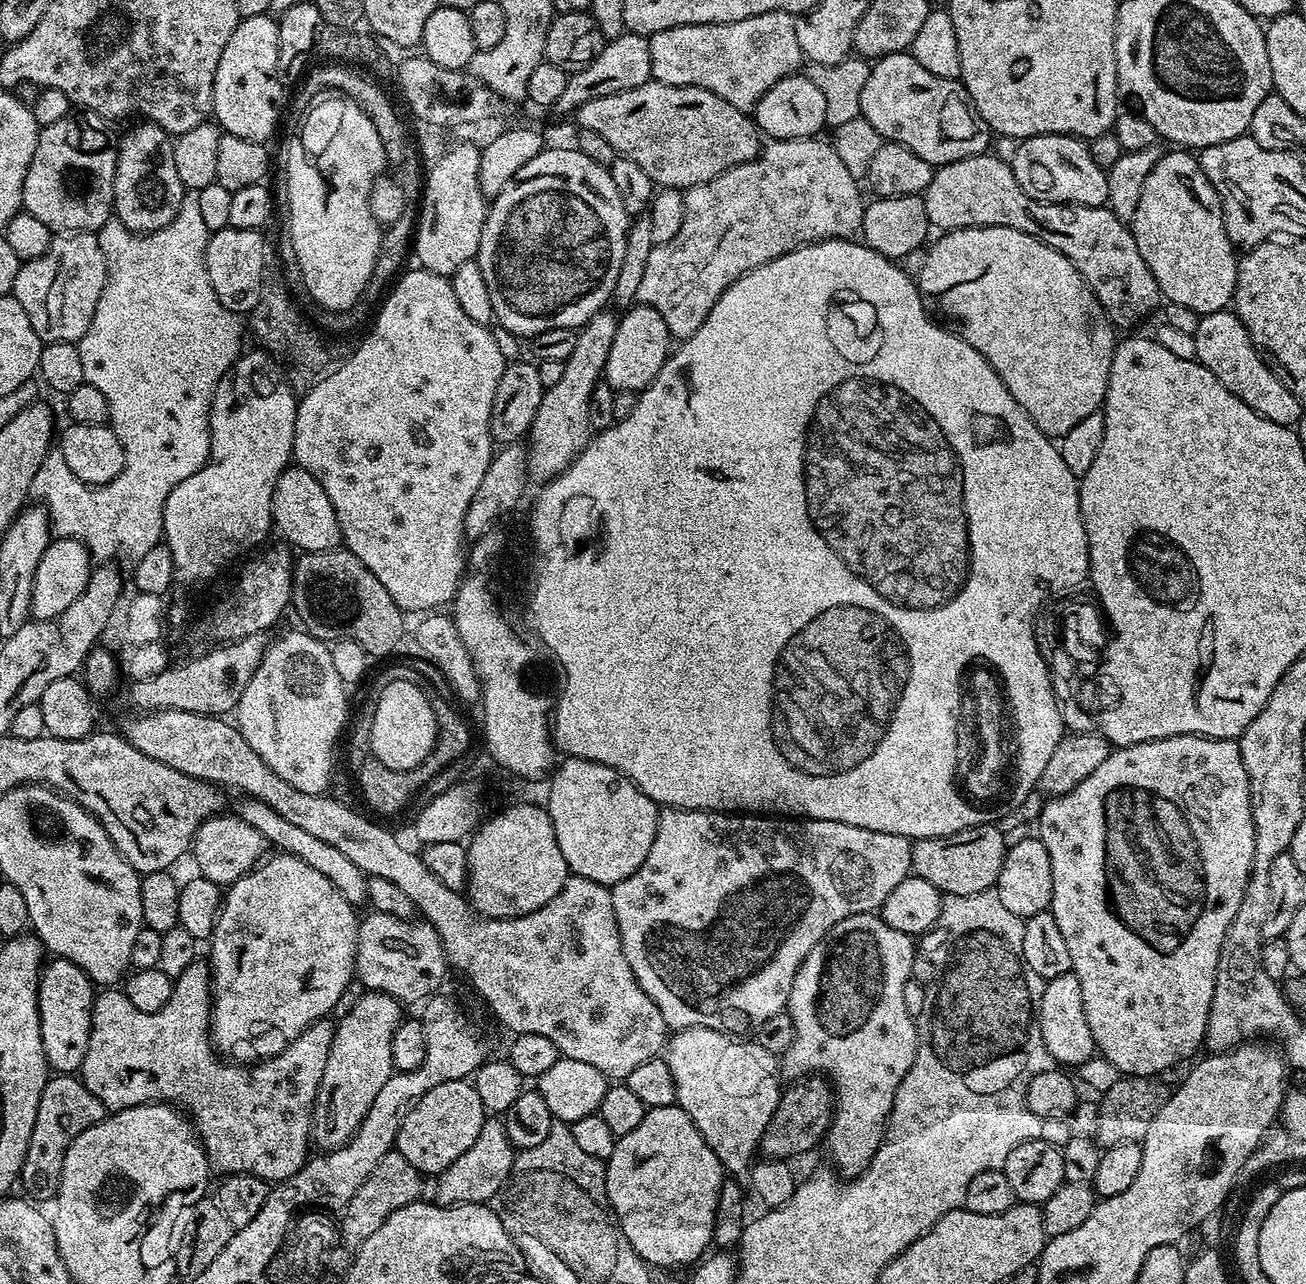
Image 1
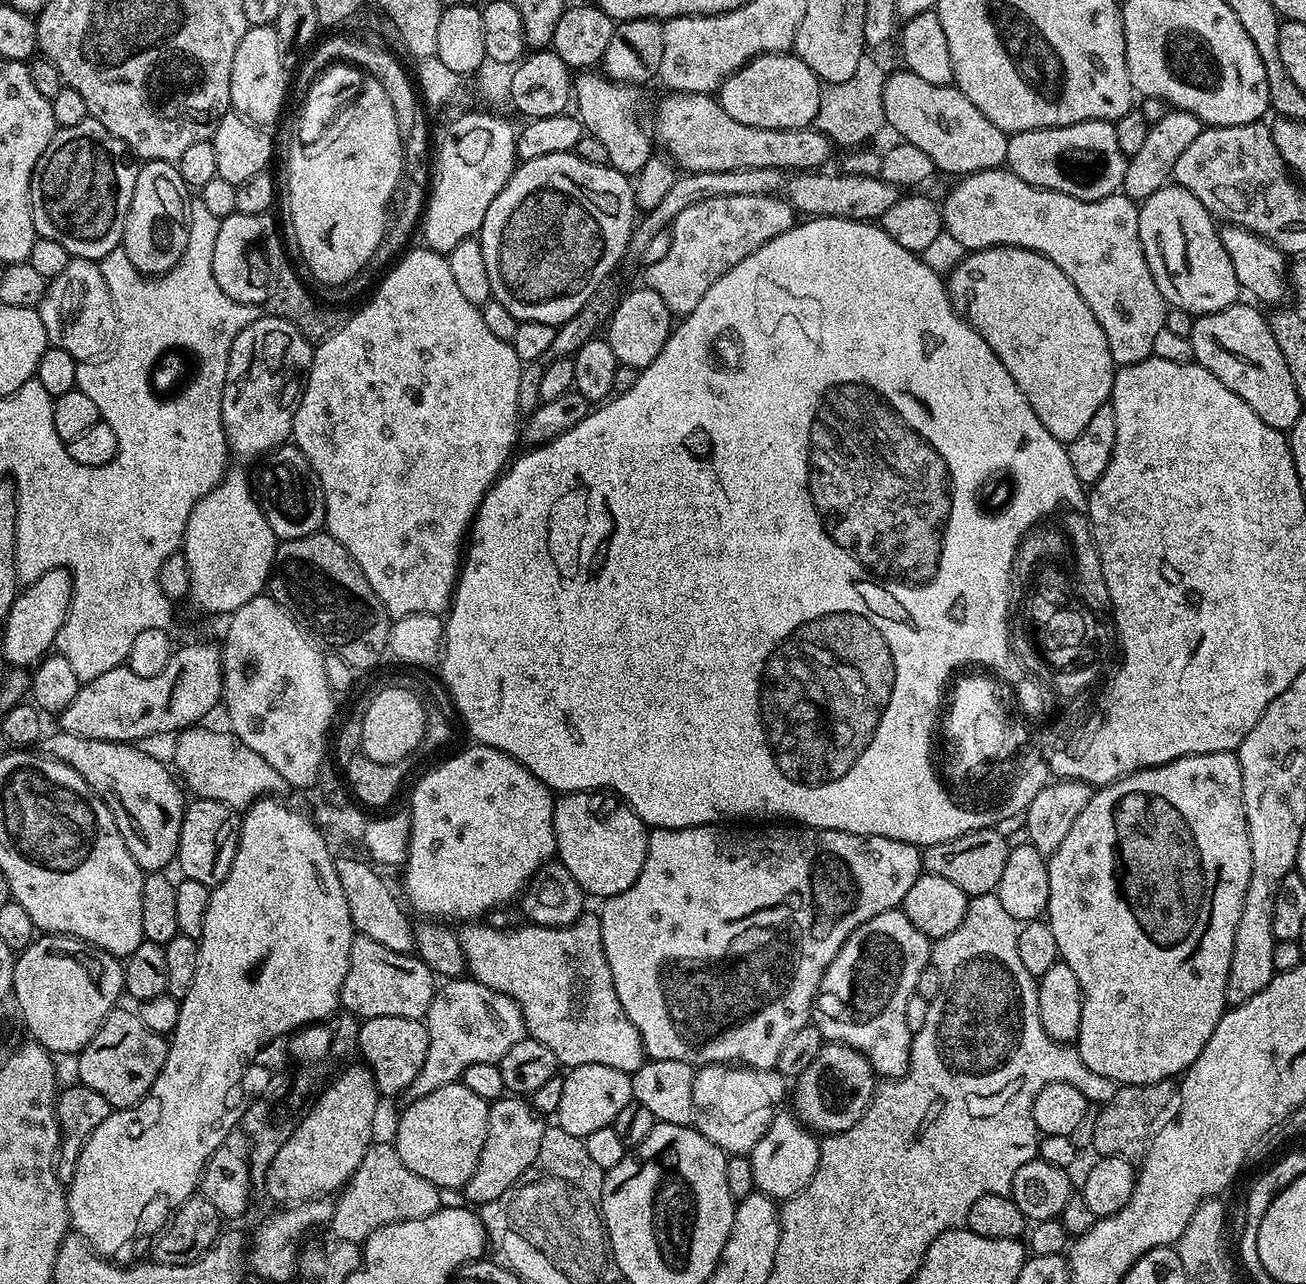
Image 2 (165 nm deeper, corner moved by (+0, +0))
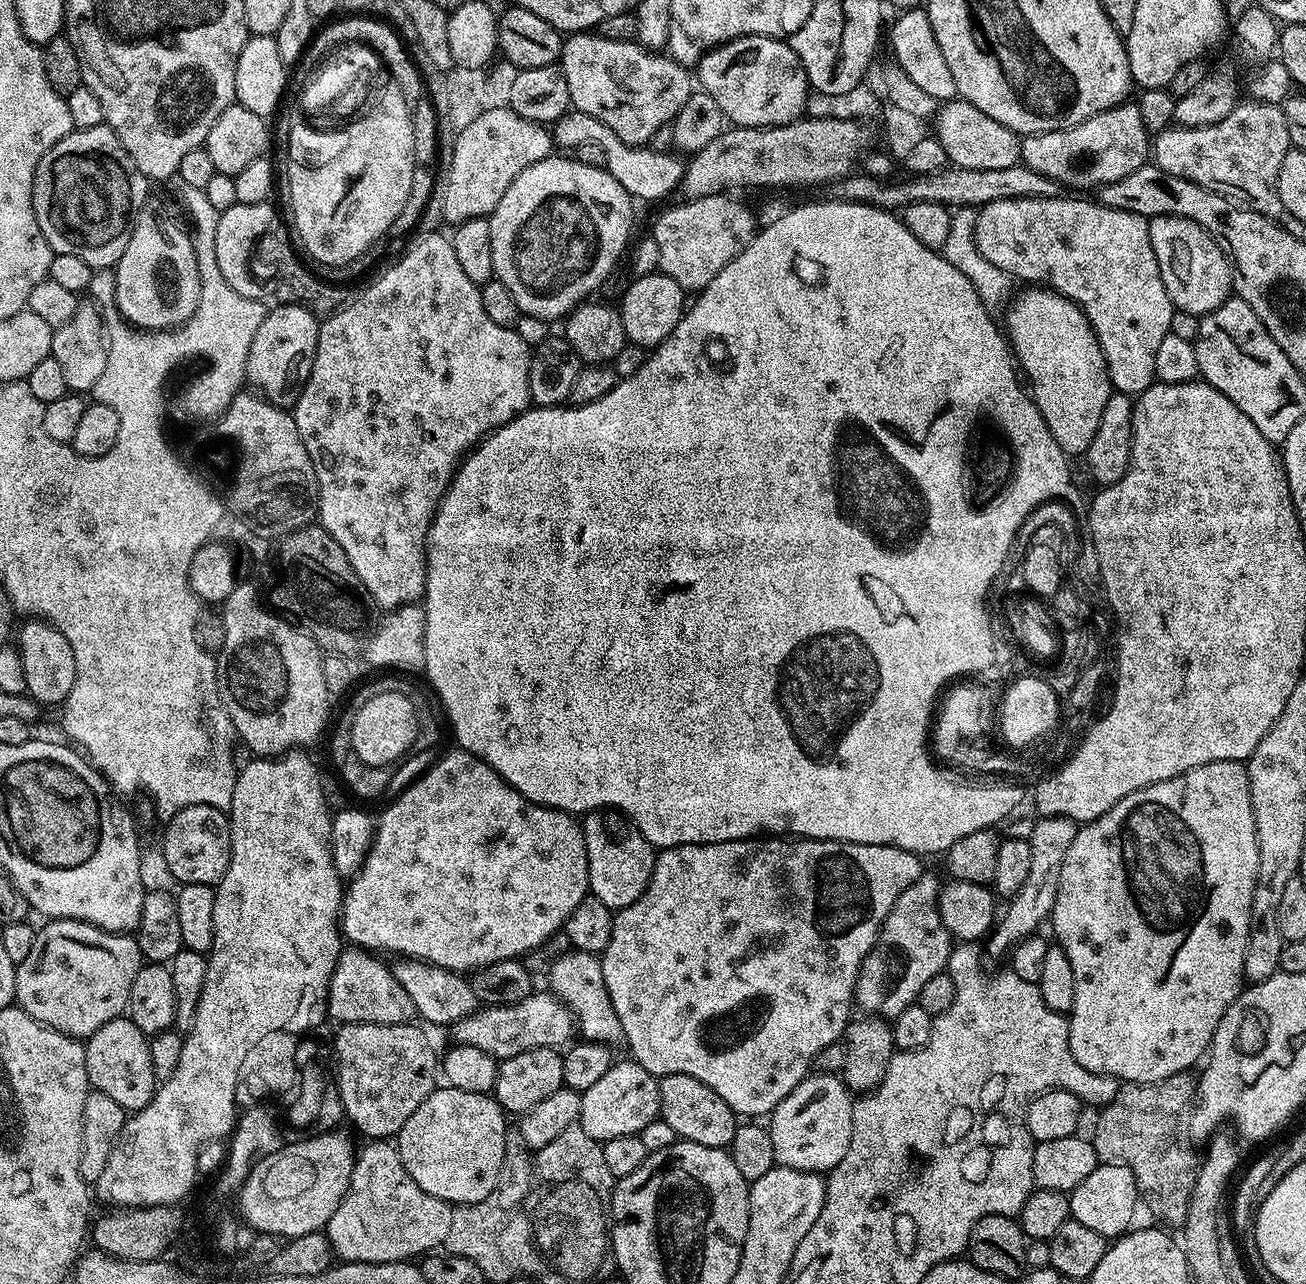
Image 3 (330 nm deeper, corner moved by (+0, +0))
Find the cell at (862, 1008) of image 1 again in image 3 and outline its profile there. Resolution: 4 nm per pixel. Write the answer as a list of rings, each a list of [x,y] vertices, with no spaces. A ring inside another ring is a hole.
[[[925,871],[894,902],[890,914],[884,919],[876,944],[868,950],[856,975],[854,1000],[865,1008],[865,1013],[880,1018],[894,1018],[916,1002],[922,986],[926,986],[934,974],[945,971],[948,957],[954,947],[953,937],[940,921],[936,901],[940,899],[942,880],[934,873]]]

